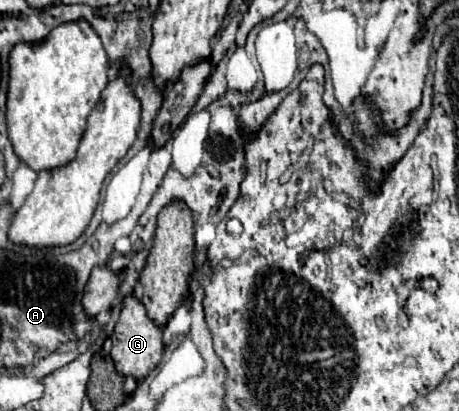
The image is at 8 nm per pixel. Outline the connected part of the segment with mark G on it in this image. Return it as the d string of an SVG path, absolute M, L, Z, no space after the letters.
M129 296L123 300L123 310L119 316L119 322L113 330L111 336L113 342L113 350L111 350L111 358L115 362L115 368L121 376L133 376L137 382L145 380L149 376L149 372L153 368L157 368L157 364L161 362L163 356L163 332L151 322L151 318L145 312L145 306L135 298Z

